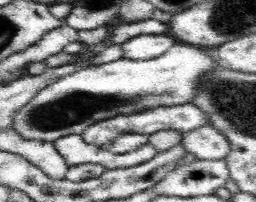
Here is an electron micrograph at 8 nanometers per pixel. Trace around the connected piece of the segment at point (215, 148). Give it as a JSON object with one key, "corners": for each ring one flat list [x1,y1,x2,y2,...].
{"corners":[[211,125,181,133,179,145,201,160,223,159,231,150,229,139]]}

